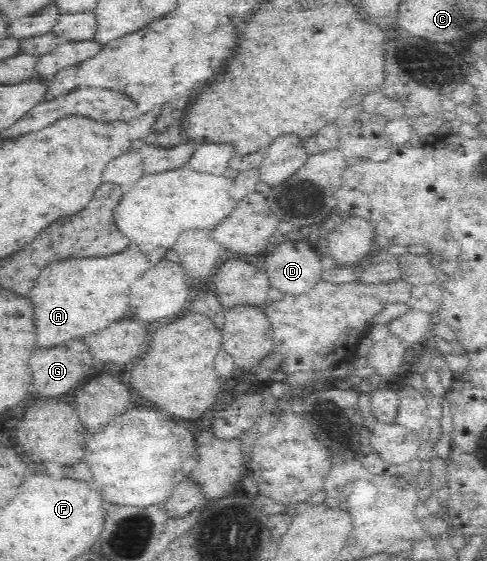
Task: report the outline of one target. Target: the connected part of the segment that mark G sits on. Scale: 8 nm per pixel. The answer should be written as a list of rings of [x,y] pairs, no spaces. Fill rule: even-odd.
[[[68,341],[56,349],[36,349],[30,357],[36,391],[44,397],[60,397],[92,373],[94,359],[82,341]]]

